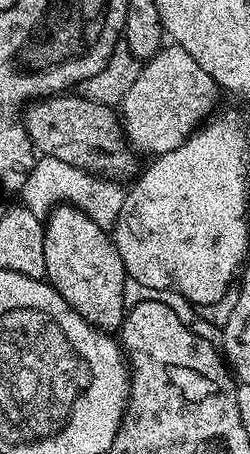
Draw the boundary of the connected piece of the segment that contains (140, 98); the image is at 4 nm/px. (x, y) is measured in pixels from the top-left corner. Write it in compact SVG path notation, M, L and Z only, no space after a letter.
M175 45L161 46L158 54L141 66L134 85L130 85L130 93L126 93L124 100L118 104L118 114L128 146L141 156L148 155L147 157L165 155L178 149L178 145L187 141L196 132L196 128L217 110L216 94L216 82L212 80L210 73L206 73L206 69L202 69L202 65L198 65L198 61L194 61L194 57L190 57L190 53L186 53L186 49Z

